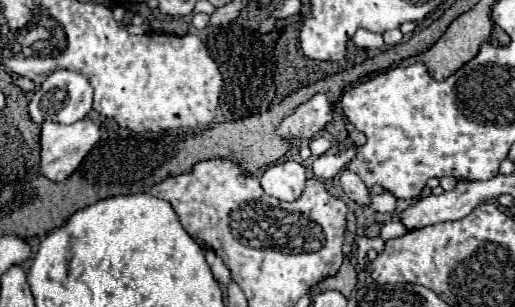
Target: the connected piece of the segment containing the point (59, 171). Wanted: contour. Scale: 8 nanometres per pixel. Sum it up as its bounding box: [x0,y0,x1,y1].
[39,119,101,181]

